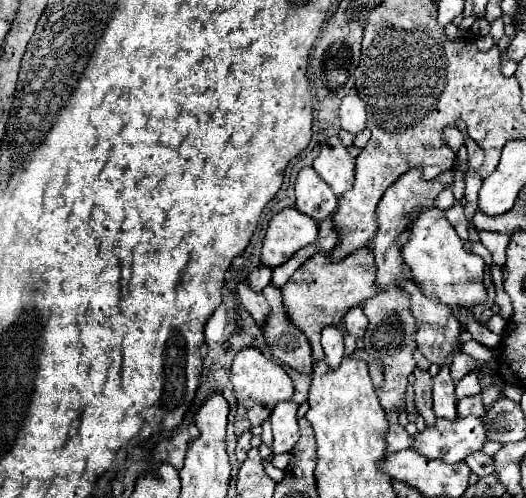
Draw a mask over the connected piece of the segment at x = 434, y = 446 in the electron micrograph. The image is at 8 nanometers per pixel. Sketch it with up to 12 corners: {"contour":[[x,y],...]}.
{"contour":[[481,417],[437,419],[415,435],[427,459],[463,461],[487,441]]}

